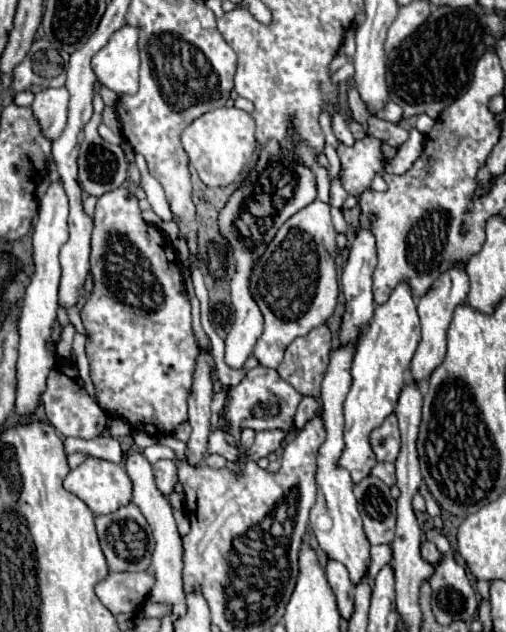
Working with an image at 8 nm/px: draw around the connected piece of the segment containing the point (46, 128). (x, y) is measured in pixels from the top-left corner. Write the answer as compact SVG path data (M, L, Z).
M66 87L42 89L32 103L32 111L40 121L40 127L46 133L46 137L54 141L66 125L66 113L68 113Z

